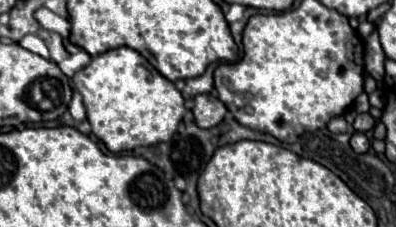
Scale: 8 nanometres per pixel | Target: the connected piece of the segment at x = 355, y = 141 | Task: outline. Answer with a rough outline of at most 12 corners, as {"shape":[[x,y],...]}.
{"shape":[[361,132],[351,136],[349,144],[355,152],[367,152],[369,140]]}

